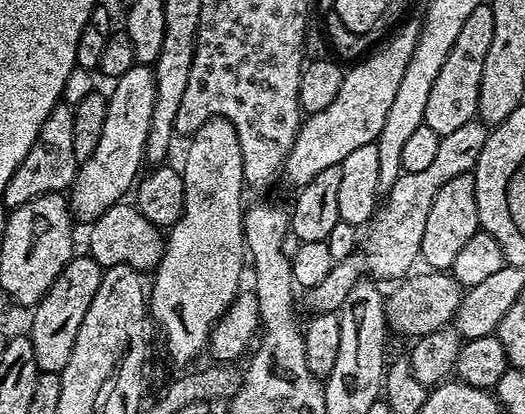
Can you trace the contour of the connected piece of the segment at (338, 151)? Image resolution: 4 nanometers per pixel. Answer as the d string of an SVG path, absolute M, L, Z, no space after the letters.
M419 22L408 23L393 39L386 40L381 47L379 44L367 57L353 62L349 66L352 68L344 71L341 89L334 101L301 122L300 132L296 134L282 172L283 178L293 183L293 188L306 186L318 177L318 173L322 173L322 169L330 169L330 165L340 165L349 153L358 149L358 145L370 145L376 141L378 133L382 133L386 112L398 93L398 85L402 85L406 65L410 65L420 29Z

